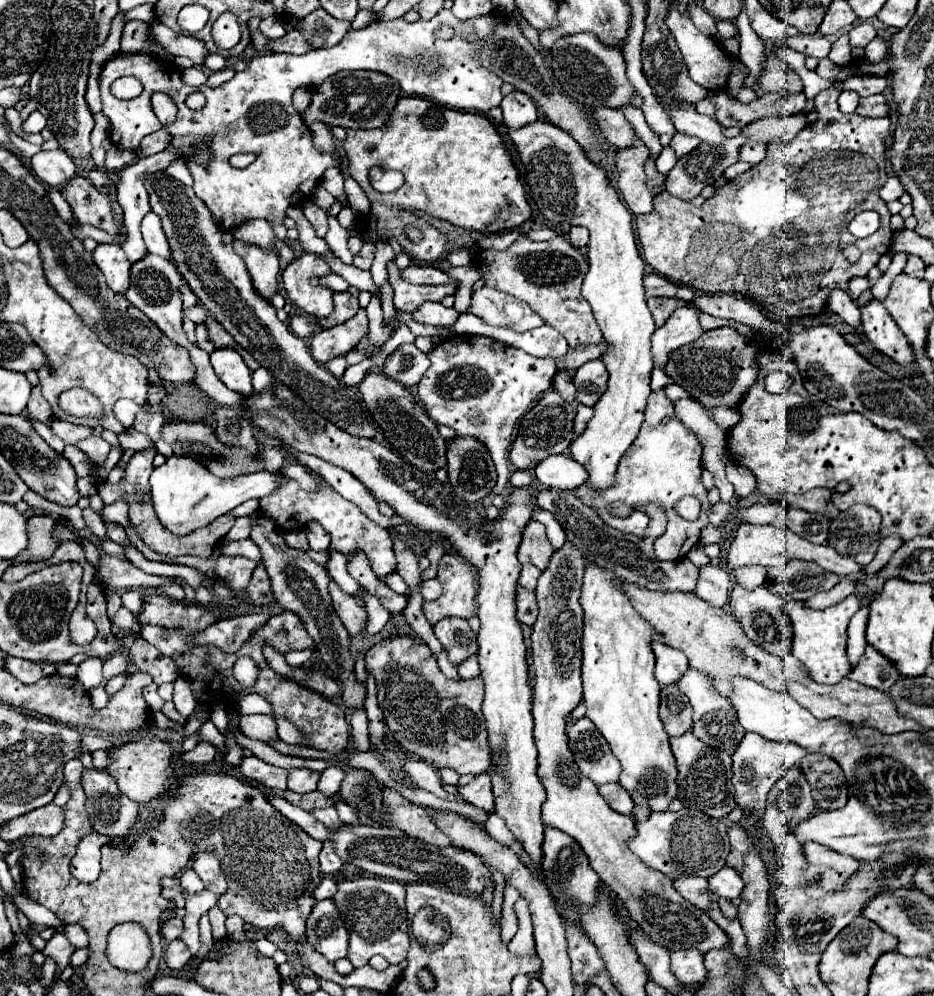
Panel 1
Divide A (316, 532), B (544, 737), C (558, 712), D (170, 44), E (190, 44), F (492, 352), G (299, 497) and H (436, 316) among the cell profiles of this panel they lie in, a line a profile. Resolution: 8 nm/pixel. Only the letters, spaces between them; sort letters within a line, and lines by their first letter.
A
B C
D E
F
G
H

